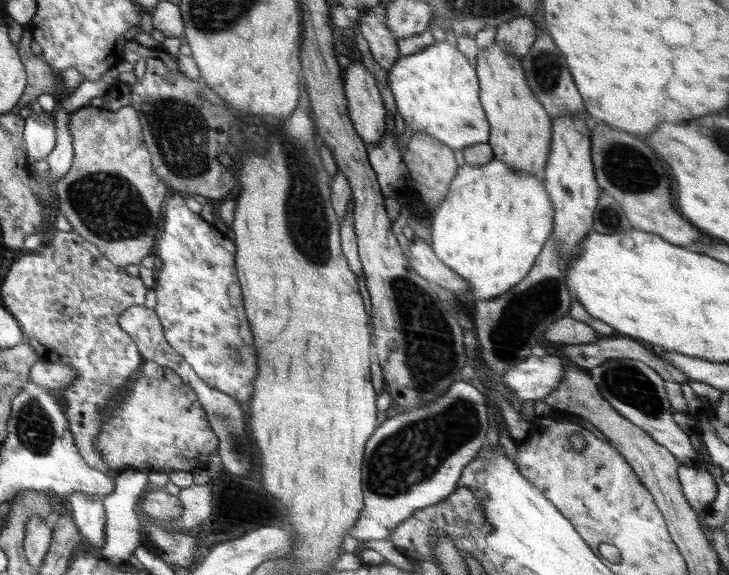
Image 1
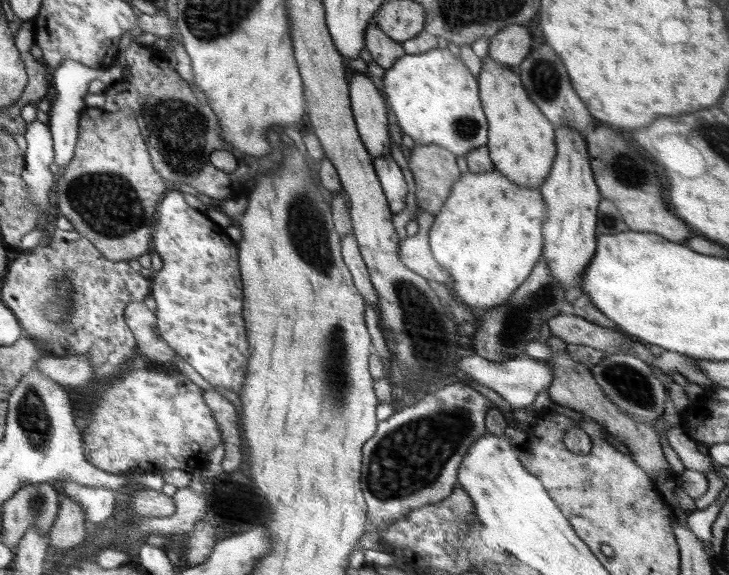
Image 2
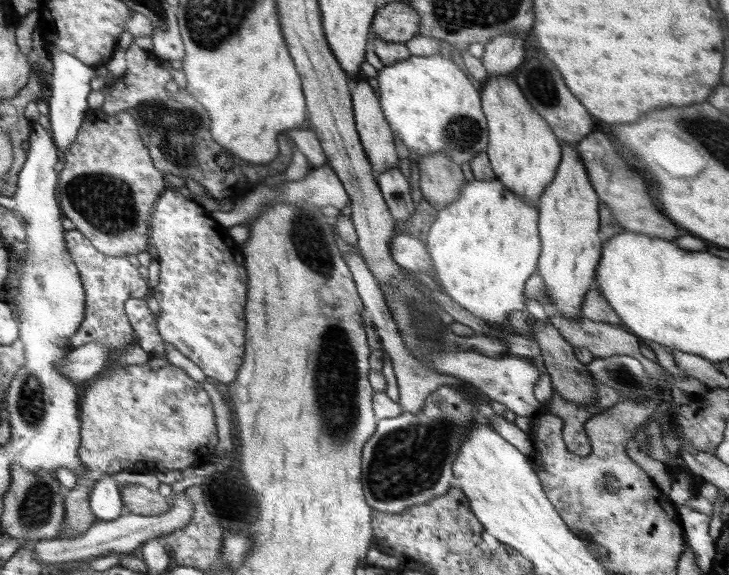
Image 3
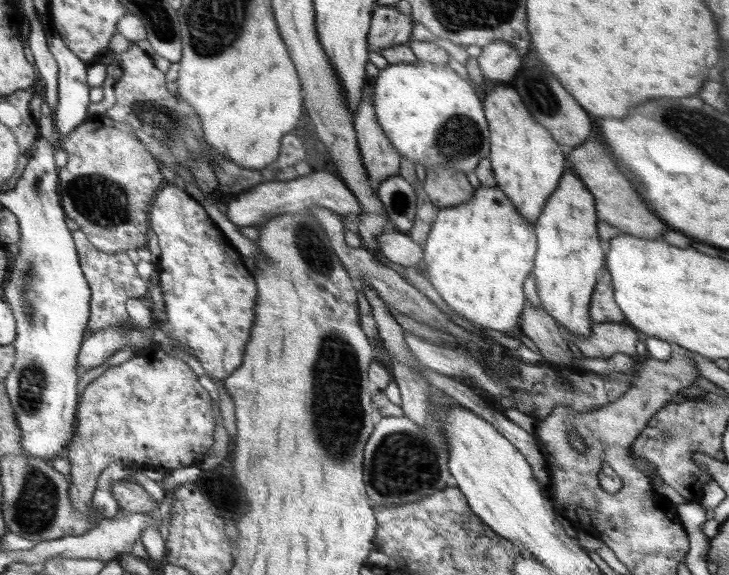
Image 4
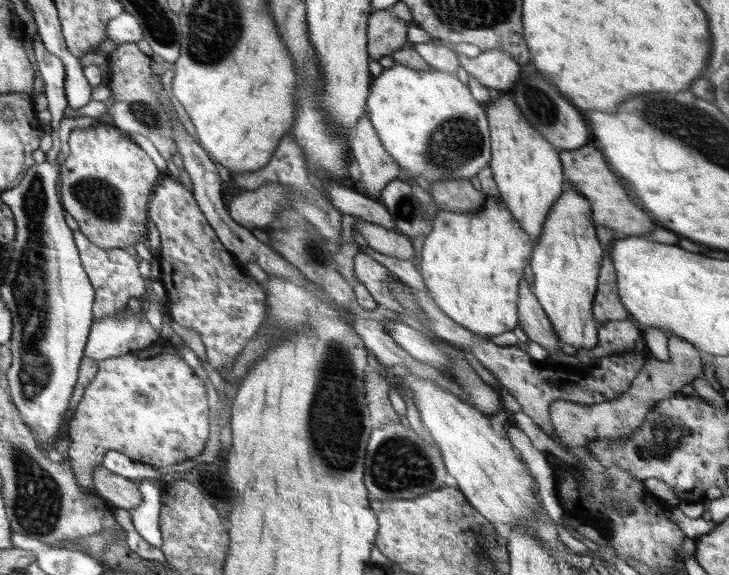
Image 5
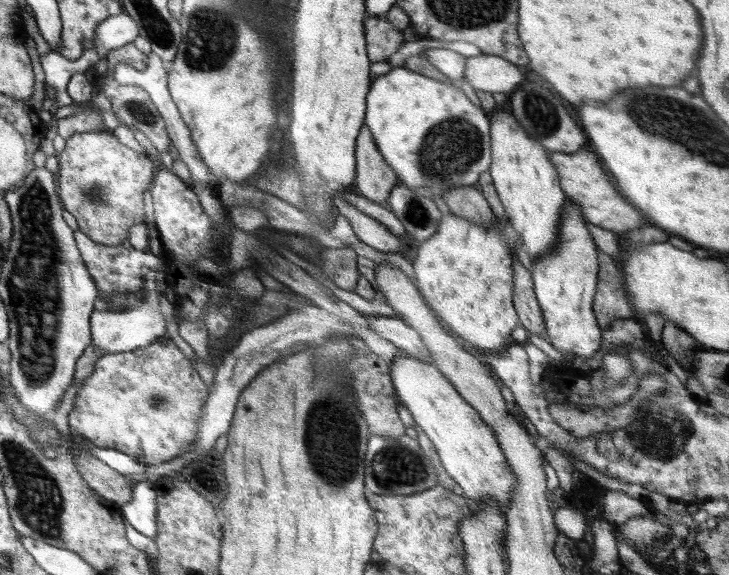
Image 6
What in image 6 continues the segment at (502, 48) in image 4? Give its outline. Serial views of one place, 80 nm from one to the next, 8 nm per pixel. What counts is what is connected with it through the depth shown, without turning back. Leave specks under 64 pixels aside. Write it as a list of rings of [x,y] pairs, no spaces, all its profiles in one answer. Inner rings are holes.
[[[483,52],[478,56],[466,57],[464,77],[474,90],[510,94],[526,77],[526,74],[522,76],[518,66],[501,56]]]

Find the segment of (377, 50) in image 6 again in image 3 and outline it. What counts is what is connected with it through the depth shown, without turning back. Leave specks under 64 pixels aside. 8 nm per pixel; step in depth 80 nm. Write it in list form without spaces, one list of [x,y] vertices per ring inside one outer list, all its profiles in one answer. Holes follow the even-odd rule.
[[[386,3],[374,18],[374,32],[384,42],[405,43],[418,34],[420,17],[409,4]]]

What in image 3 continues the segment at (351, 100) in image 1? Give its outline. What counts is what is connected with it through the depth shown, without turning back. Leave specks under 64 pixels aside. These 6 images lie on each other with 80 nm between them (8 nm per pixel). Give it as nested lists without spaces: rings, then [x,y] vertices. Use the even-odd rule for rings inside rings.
[[[357,81],[352,93],[353,113],[356,115],[357,133],[361,145],[366,150],[367,158],[375,173],[396,167],[398,154],[394,147],[394,136],[390,136],[390,126],[381,102],[374,94],[372,86]]]

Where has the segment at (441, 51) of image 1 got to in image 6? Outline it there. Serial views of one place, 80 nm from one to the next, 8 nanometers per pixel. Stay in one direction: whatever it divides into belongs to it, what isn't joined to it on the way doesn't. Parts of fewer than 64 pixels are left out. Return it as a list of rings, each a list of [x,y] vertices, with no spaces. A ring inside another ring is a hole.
[[[405,66],[392,67],[386,74],[375,77],[374,84],[369,92],[368,112],[365,113],[365,126],[373,134],[374,142],[385,157],[385,161],[396,171],[397,177],[401,178],[405,187],[417,190],[422,186],[428,186],[434,195],[443,197],[442,192],[457,186],[474,186],[480,178],[482,172],[486,172],[491,165],[491,132],[488,113],[484,108],[476,107],[462,89],[457,81],[456,83],[442,82],[435,78],[420,74],[418,71],[407,69]]]

